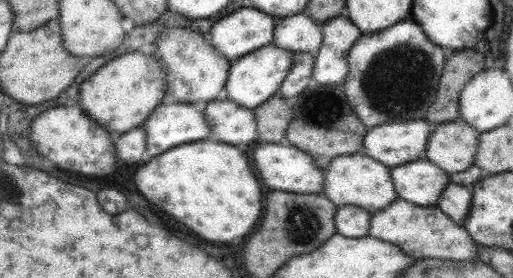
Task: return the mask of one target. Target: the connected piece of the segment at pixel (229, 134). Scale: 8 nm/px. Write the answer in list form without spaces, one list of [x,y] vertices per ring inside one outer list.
[[[224,97],[215,98],[201,105],[204,121],[210,136],[223,144],[249,144],[257,134],[252,110],[237,106]]]

